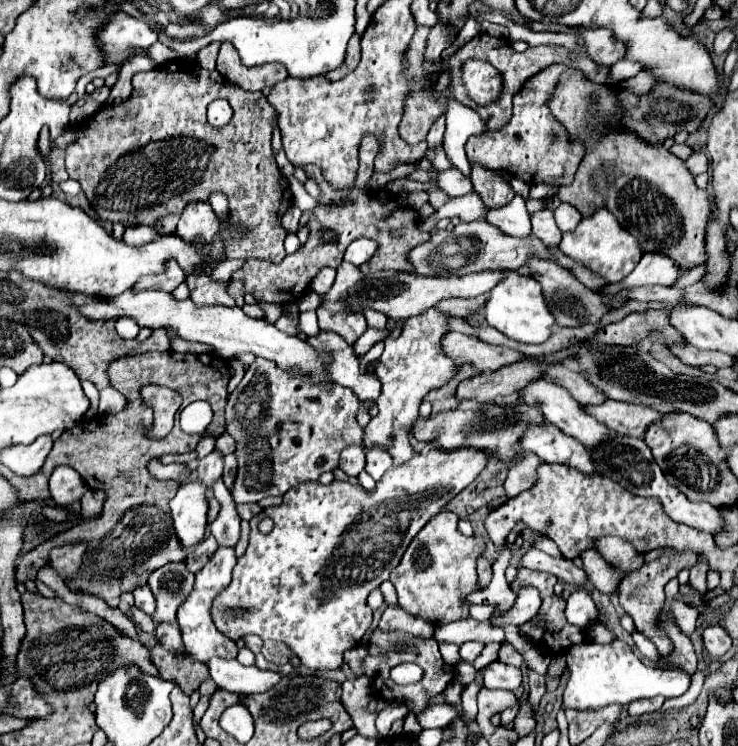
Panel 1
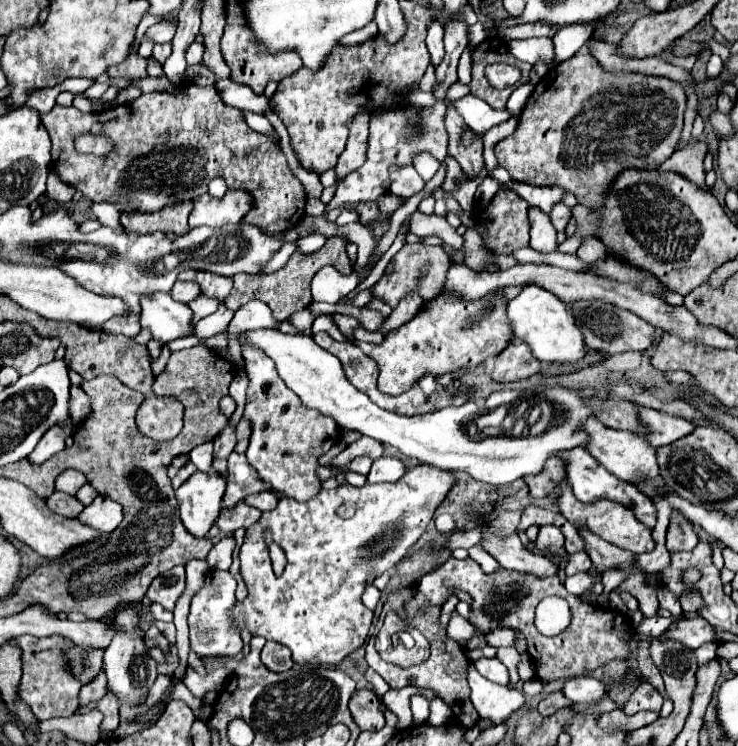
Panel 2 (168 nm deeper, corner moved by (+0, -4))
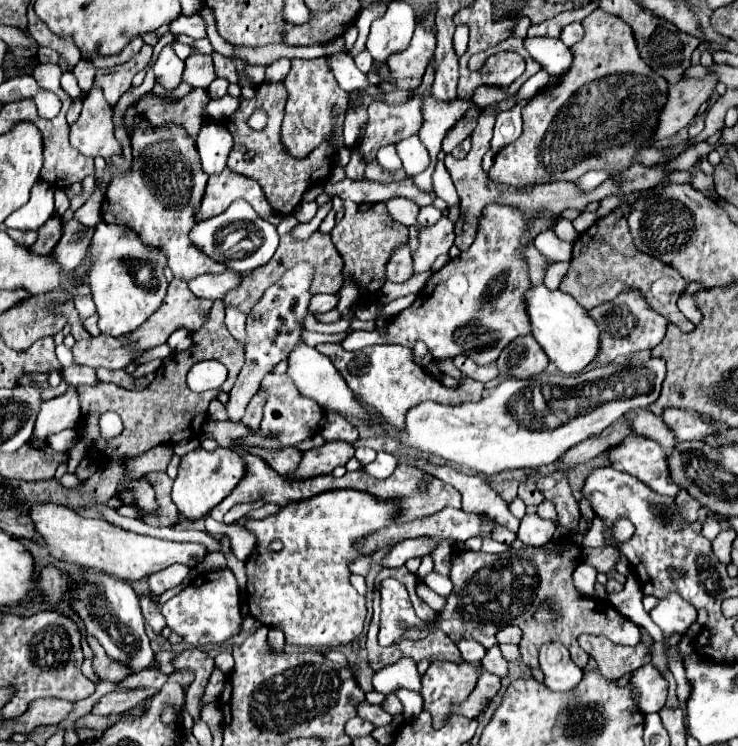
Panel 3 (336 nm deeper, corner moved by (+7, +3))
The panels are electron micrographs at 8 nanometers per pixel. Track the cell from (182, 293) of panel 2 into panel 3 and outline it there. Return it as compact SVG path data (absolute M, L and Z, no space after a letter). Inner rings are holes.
M225 270L223 274L197 276L191 282L187 282L187 286L199 298L217 300L217 298L223 298L227 290L239 286L239 276L235 272L231 272L231 270Z

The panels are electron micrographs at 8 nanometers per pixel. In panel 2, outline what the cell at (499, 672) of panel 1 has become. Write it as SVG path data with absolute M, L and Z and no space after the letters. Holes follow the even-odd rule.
M480 657L480 659L472 661L472 663L474 663L476 671L478 671L482 677L486 677L488 681L498 683L498 685L510 685L510 681L508 681L508 671L506 671L506 667L504 667L496 657L494 657L494 659Z

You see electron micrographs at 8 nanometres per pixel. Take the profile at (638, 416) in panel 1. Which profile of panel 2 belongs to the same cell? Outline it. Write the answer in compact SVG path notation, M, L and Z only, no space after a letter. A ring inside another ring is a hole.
M638 407L638 413L642 417L642 425L646 425L650 429L650 433L646 433L646 439L654 447L670 445L670 443L678 441L680 437L686 437L694 431L694 425L682 417L666 415L666 413L650 409L650 407Z

